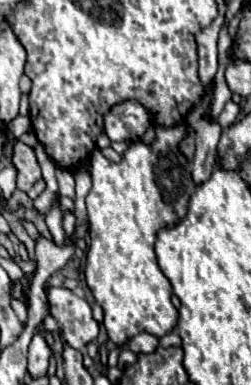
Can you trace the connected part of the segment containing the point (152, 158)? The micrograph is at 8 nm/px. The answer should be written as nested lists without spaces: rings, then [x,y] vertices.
[[[155,126],[157,140],[151,146],[135,140],[131,148],[123,154],[119,164],[109,162],[101,151],[91,153],[91,178],[93,188],[85,198],[87,216],[89,216],[89,250],[85,260],[85,282],[93,292],[97,304],[103,308],[103,324],[107,328],[109,340],[123,348],[131,342],[139,332],[147,332],[153,336],[165,336],[177,326],[177,308],[171,304],[171,284],[161,272],[155,256],[155,240],[157,232],[163,228],[173,228],[187,214],[187,204],[191,194],[195,192],[195,184],[191,180],[191,168],[185,156],[179,150],[179,142],[185,136],[185,126]]]

